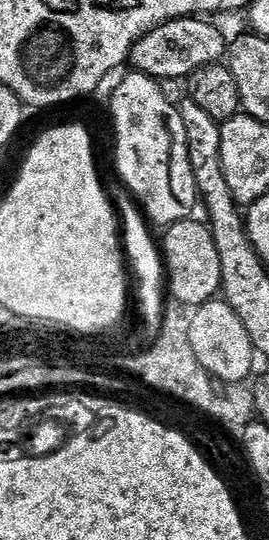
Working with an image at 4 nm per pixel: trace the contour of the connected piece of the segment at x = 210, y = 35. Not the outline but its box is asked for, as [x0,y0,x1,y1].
[129,16,228,80]

